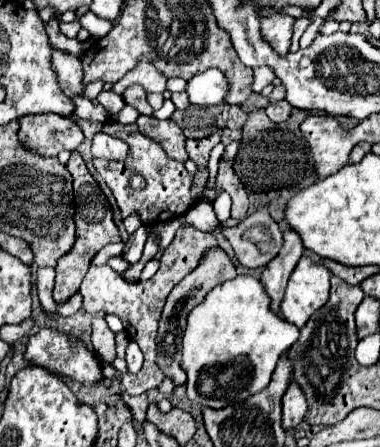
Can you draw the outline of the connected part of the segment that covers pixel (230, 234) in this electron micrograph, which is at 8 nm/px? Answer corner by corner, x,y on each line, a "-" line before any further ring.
266,208
252,212
238,226
224,230
236,258
246,268
266,266
282,248
282,230

